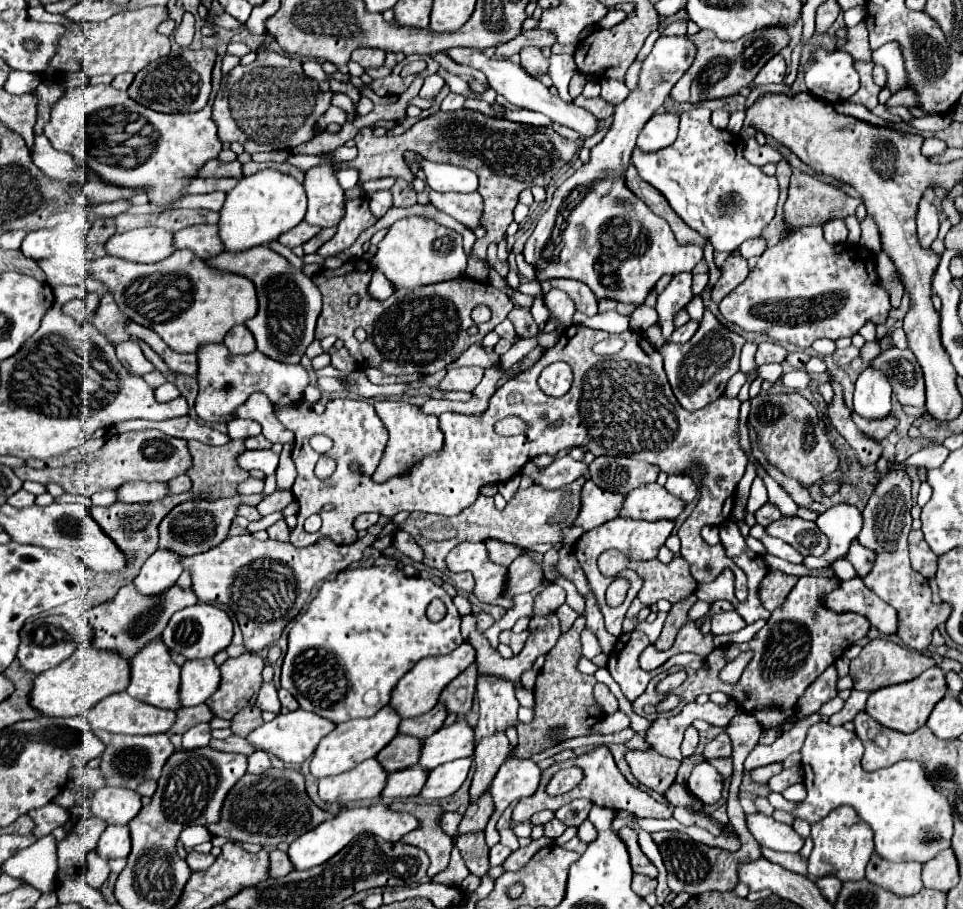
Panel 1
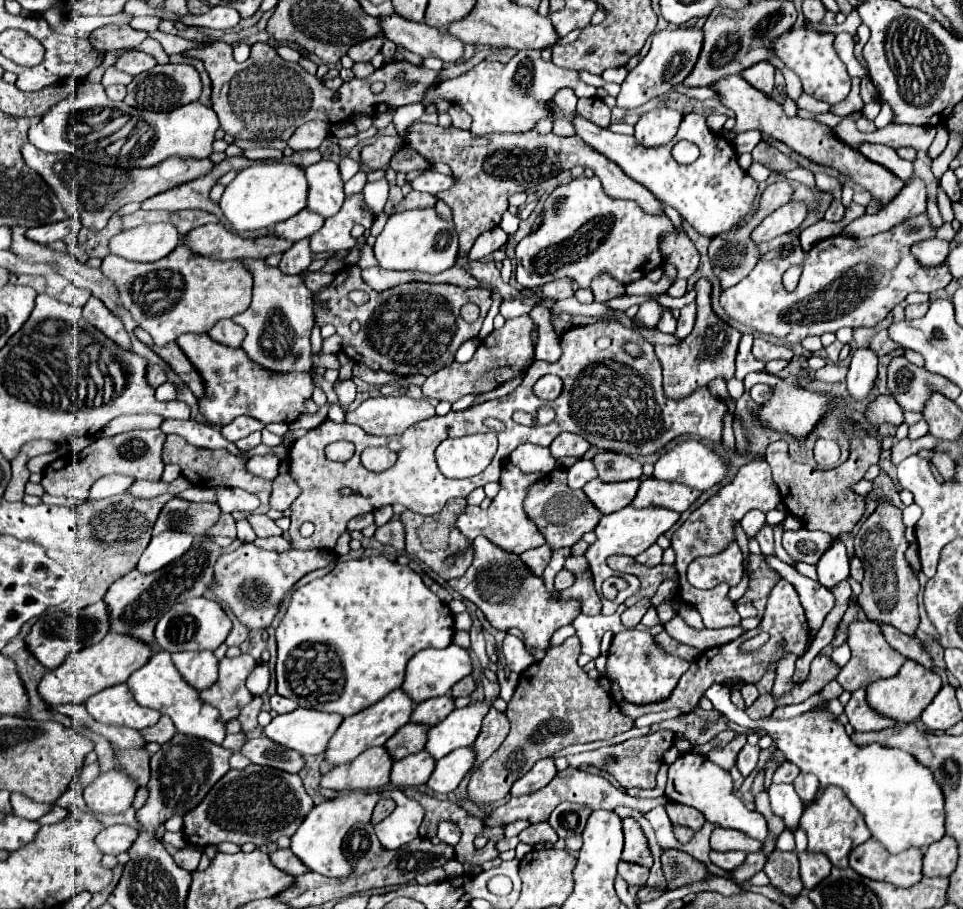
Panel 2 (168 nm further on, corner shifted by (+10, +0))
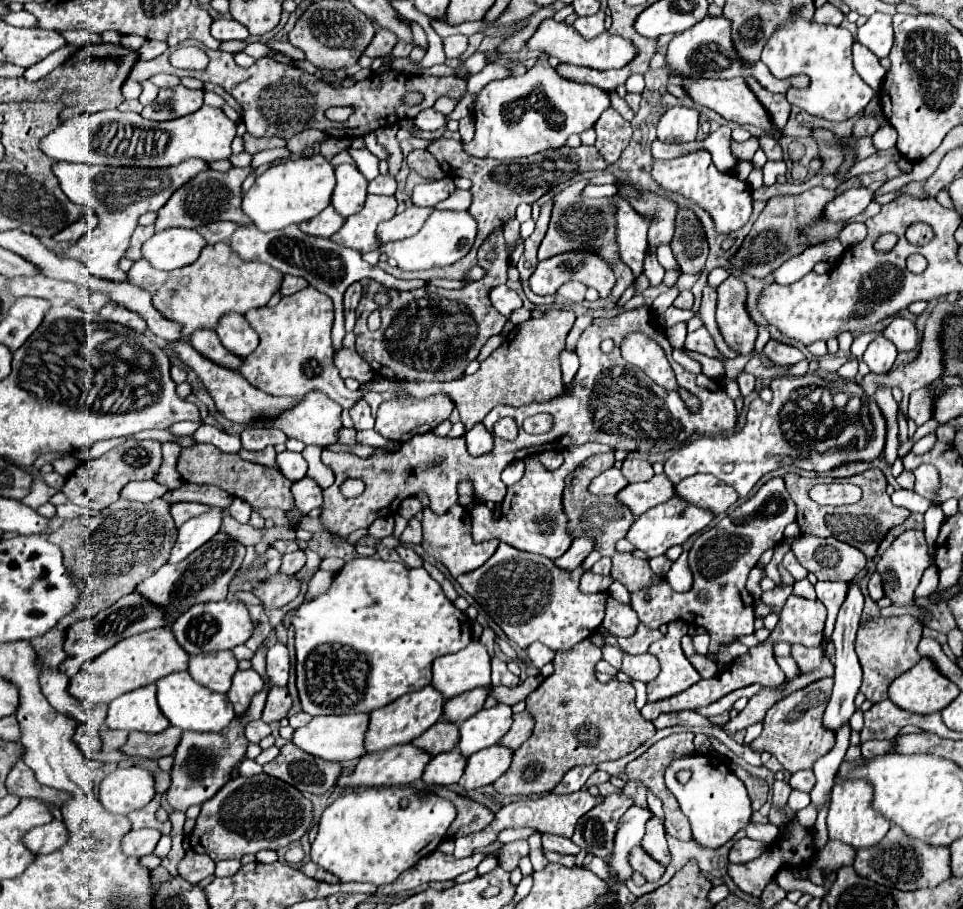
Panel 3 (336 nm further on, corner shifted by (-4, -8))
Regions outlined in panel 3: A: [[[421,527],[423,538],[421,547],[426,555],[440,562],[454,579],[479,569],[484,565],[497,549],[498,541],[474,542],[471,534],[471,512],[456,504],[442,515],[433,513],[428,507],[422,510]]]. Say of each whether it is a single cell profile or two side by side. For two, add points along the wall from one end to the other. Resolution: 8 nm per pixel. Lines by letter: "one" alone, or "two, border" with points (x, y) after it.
A: one

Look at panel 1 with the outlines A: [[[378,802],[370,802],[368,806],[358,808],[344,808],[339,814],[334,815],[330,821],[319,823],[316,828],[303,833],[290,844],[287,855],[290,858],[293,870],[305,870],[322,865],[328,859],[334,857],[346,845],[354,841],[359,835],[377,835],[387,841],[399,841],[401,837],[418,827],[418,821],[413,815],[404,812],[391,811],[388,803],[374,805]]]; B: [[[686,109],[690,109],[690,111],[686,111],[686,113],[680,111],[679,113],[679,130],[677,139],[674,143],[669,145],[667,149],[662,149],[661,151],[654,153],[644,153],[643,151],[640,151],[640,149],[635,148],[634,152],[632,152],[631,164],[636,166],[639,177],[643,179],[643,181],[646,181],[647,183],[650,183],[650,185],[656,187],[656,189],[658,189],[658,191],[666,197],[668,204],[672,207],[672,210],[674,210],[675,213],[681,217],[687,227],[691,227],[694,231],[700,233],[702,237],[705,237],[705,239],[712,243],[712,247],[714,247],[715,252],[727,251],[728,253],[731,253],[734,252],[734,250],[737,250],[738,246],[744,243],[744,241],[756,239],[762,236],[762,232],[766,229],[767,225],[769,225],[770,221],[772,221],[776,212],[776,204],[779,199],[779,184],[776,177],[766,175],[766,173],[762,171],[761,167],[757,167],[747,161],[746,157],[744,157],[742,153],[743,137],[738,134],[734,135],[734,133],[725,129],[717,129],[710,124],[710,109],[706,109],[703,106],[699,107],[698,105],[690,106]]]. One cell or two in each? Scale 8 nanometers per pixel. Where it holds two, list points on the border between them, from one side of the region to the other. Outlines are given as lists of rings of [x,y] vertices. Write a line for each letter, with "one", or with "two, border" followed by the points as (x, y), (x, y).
A: one
B: one

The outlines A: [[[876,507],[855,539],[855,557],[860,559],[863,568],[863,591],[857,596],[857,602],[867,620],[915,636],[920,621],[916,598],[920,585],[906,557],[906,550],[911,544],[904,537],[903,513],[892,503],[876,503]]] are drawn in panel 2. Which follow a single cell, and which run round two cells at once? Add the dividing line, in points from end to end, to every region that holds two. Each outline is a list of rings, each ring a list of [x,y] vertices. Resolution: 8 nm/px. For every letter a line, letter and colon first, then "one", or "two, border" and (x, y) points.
A: one

